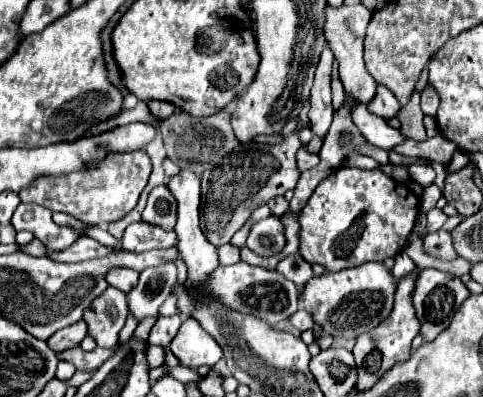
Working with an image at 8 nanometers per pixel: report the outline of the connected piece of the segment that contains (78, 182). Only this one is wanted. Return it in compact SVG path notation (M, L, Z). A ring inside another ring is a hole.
M127 151L127 155L111 155L103 167L91 167L91 171L73 171L71 175L59 175L59 179L35 179L35 183L25 187L19 197L21 203L37 203L49 211L67 213L85 225L107 225L125 217L137 205L149 173L149 155L145 151Z

